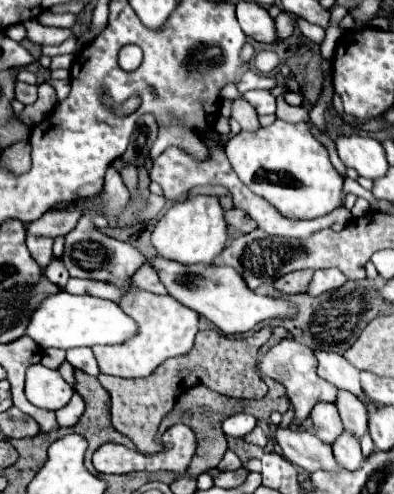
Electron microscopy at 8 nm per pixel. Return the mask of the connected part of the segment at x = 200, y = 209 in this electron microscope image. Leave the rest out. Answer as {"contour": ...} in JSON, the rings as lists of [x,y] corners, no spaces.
{"contour":[[[186,197],[174,203],[156,223],[152,231],[152,245],[158,255],[184,265],[192,263],[212,263],[216,255],[222,253],[228,239],[228,223],[224,219],[224,209],[218,197]]]}

